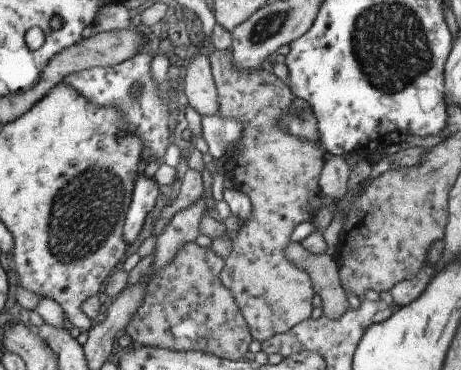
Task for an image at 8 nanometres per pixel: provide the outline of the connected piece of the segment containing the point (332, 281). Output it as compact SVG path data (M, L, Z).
M288 242L283 247L283 256L310 278L313 293L321 299L321 315L337 320L349 305L333 256L310 253L298 242Z

